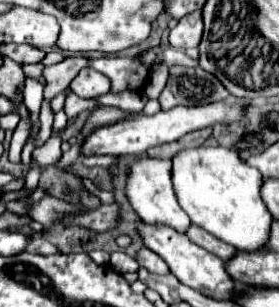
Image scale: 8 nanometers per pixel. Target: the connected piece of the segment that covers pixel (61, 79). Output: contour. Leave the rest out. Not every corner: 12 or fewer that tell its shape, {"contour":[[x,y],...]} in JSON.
{"contour":[[82,55],[44,67],[44,99],[52,101],[86,65]]}

